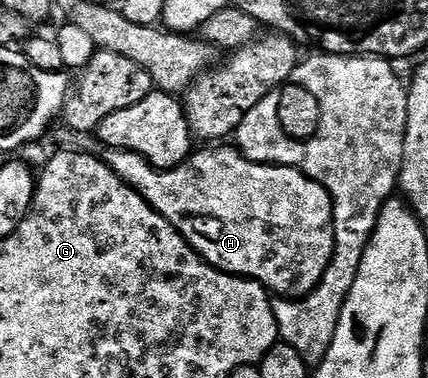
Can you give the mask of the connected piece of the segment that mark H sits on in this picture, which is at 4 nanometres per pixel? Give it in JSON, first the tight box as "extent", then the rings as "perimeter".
{"extent":[101,144,335,300],"perimeter":[[[227,144],[192,153],[172,170],[156,170],[139,154],[128,150],[104,149],[101,159],[124,185],[131,187],[152,206],[178,234],[192,246],[203,261],[241,278],[260,282],[272,295],[283,300],[302,300],[319,285],[335,251],[331,227],[331,198],[323,186],[288,166],[264,166],[250,162]]]}

